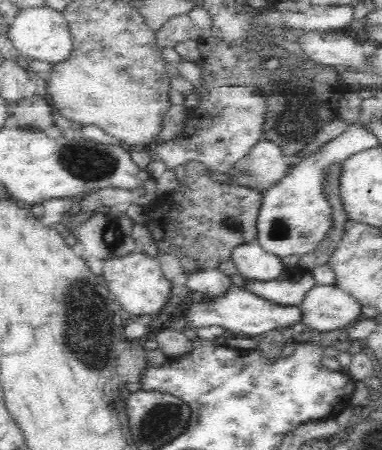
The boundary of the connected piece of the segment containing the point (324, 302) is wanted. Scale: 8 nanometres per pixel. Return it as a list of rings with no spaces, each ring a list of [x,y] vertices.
[[[319,285],[303,300],[305,324],[313,330],[339,330],[361,321],[363,305],[353,295],[333,285]]]

